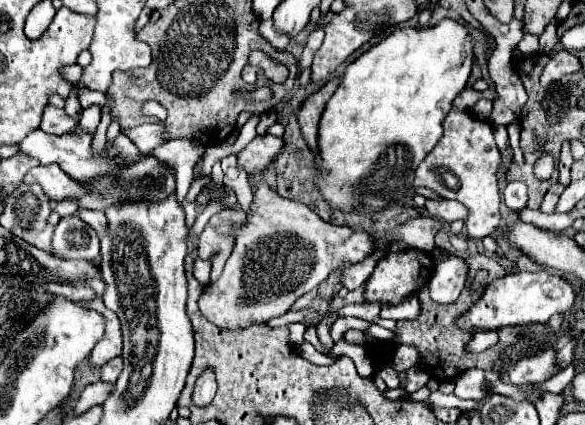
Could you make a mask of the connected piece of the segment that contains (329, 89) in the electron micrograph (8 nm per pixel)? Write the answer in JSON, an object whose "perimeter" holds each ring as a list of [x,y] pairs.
{"perimeter":[[[332,79],[328,81],[318,93],[310,95],[304,105],[300,107],[298,111],[298,123],[302,127],[302,135],[308,143],[308,147],[318,153],[318,127],[320,127],[320,119],[322,119],[322,113],[324,113],[324,107],[328,103],[328,99],[332,97],[332,93],[336,91],[338,87],[338,79]]]}

